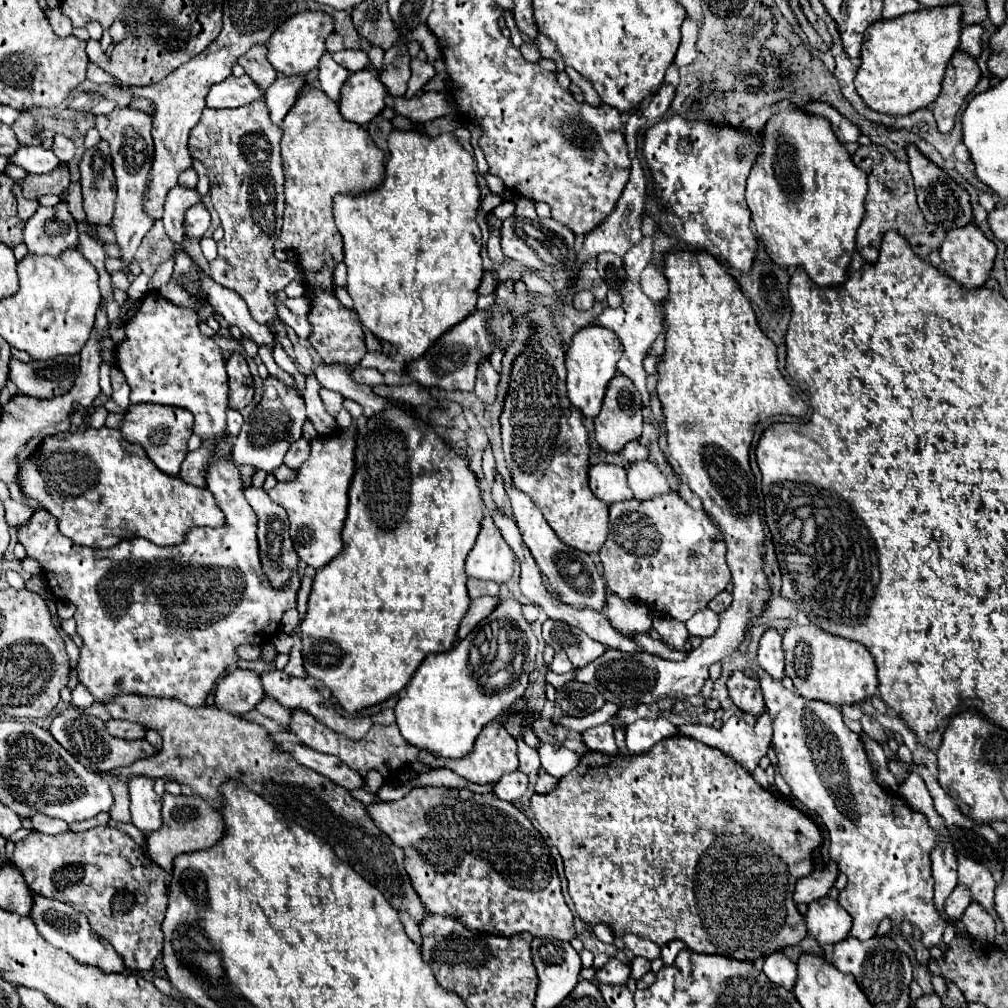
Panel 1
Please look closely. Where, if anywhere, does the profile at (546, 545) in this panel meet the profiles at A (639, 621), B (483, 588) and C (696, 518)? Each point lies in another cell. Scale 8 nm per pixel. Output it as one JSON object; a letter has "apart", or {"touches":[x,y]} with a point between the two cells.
{"A":{"touches":[605,600]},"B":"apart","C":{"touches":[601,571]}}

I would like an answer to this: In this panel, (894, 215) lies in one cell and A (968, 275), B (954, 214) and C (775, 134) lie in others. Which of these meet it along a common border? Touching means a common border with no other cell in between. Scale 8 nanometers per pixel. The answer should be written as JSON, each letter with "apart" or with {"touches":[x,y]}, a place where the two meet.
{"A":{"touches":[942,240]},"B":{"touches":[918,204]},"C":{"touches":[864,198]}}

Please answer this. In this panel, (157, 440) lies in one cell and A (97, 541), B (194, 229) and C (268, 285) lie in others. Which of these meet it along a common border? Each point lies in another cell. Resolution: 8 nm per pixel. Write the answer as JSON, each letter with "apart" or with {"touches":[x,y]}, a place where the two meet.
{"A":{"touches":[146,454]},"B":"apart","C":"apart"}

